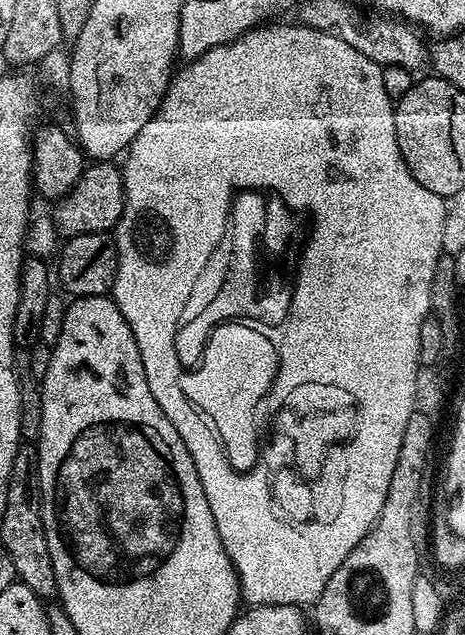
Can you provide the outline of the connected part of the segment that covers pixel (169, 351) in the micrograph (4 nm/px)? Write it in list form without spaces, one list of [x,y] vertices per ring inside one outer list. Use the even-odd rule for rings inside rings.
[[[263,23],[257,29],[249,29],[244,36],[236,38],[235,41],[229,41],[227,45],[212,47],[206,50],[204,55],[187,60],[185,62],[186,66],[183,69],[181,66],[171,76],[170,86],[166,89],[165,95],[162,96],[162,102],[158,110],[155,111],[154,117],[148,119],[148,123],[144,123],[144,127],[140,127],[140,135],[136,135],[136,139],[125,154],[126,166],[122,165],[120,169],[124,199],[123,213],[120,215],[117,226],[112,233],[114,244],[118,246],[118,274],[114,280],[112,296],[115,303],[120,307],[124,319],[136,339],[136,347],[140,347],[140,363],[144,363],[144,375],[148,379],[148,387],[152,390],[152,396],[156,398],[156,403],[160,403],[160,411],[164,411],[164,415],[168,415],[168,423],[172,423],[172,427],[176,427],[177,433],[180,434],[180,439],[184,439],[184,447],[188,447],[188,455],[192,455],[192,463],[196,463],[196,475],[200,475],[204,495],[208,495],[208,507],[212,507],[212,519],[216,519],[216,531],[220,531],[224,551],[228,555],[230,562],[233,563],[234,570],[238,573],[241,600],[250,607],[255,605],[310,607],[318,600],[323,587],[328,583],[328,579],[332,579],[332,575],[340,567],[340,563],[344,563],[344,559],[348,559],[350,552],[362,542],[364,535],[368,535],[368,531],[377,523],[378,517],[382,514],[384,499],[388,499],[388,483],[392,483],[392,471],[396,471],[396,459],[400,455],[400,443],[404,443],[404,427],[408,427],[408,419],[415,413],[415,401],[420,396],[420,387],[418,390],[420,323],[424,323],[424,319],[431,316],[432,313],[430,292],[432,291],[432,279],[436,271],[436,263],[444,253],[444,249],[442,249],[442,232],[446,229],[447,202],[440,195],[428,191],[428,187],[420,187],[420,183],[416,183],[408,163],[404,163],[404,159],[400,155],[400,143],[396,143],[395,102],[390,100],[388,91],[384,91],[383,66],[377,65],[372,59],[368,59],[368,55],[360,55],[360,51],[356,51],[356,47],[344,43],[344,39],[340,39],[331,33],[325,33],[319,29],[307,29],[301,23],[293,23],[294,25],[274,24],[278,23]],[[290,192],[294,192],[297,199],[302,201],[302,206],[294,205],[293,197],[288,194]],[[284,215],[288,217],[290,227],[283,231],[282,228],[277,228],[275,225],[283,219]],[[304,233],[310,236],[306,243],[304,243]],[[282,312],[291,313],[290,333],[282,333],[285,336],[286,349],[278,347],[276,352],[270,353],[271,346],[264,339],[250,341],[250,355],[244,357],[244,375],[238,375],[238,385],[206,385],[206,387],[190,391],[188,396],[183,394],[183,388],[178,389],[177,368],[180,367],[181,361],[184,361],[182,351],[178,351],[178,337],[190,325],[188,321],[192,321],[192,323],[198,321],[198,319],[206,321],[208,323],[206,341],[222,341],[222,331],[226,327],[240,331],[240,327],[244,323],[260,323],[260,319],[272,321],[280,316]],[[271,390],[278,393],[278,398],[275,401],[269,401],[265,398],[265,395],[270,394]],[[213,435],[222,435],[222,439],[224,439],[224,443],[222,443],[224,447],[220,447],[220,451]]]

